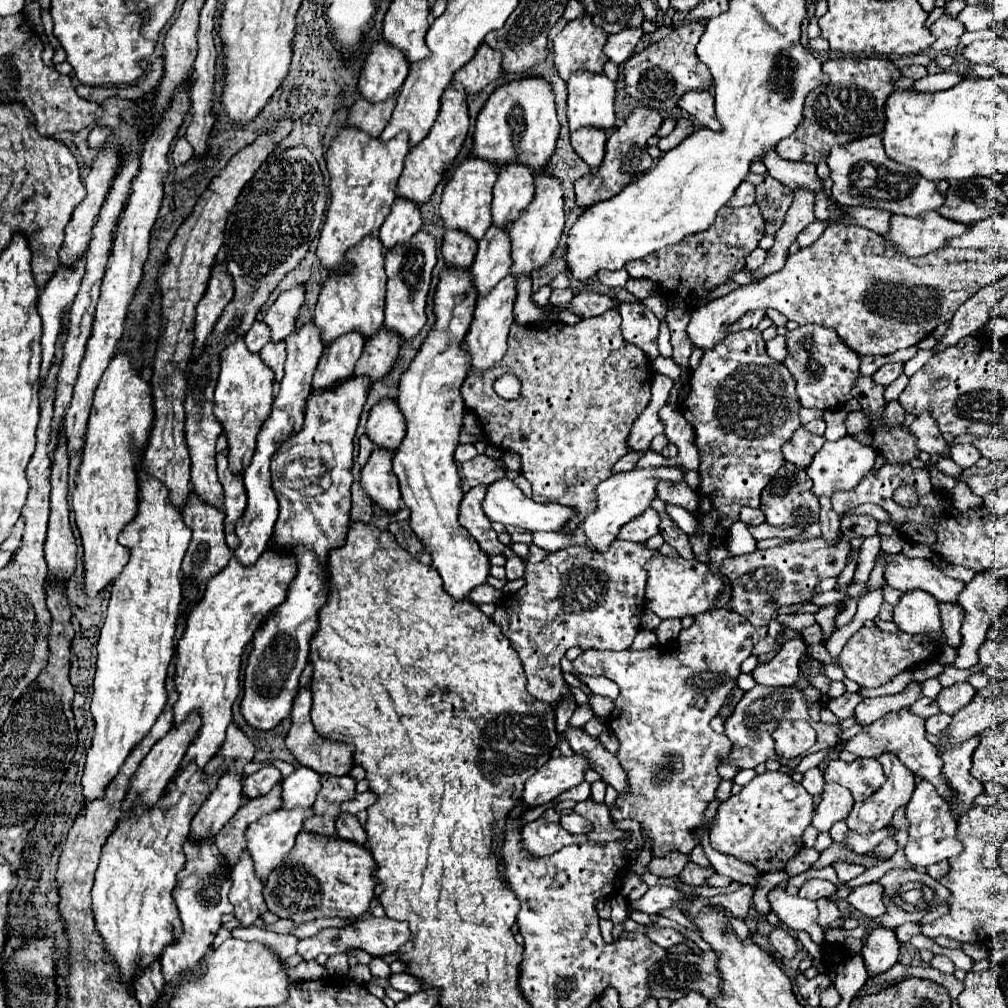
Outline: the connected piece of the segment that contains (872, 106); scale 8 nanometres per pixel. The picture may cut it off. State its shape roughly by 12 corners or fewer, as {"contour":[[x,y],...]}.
{"contour":[[889,59],[823,63],[789,161],[825,161],[833,145],[881,135],[901,77]]}

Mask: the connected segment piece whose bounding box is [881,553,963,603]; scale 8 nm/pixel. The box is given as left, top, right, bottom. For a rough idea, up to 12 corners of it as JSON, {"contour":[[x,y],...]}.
{"contour":[[885,555],[885,583],[957,603],[963,589],[929,559]]}

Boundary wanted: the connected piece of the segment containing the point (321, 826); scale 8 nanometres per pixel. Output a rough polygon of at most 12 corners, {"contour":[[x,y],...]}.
{"contour":[[321,777],[305,831],[335,835],[341,803],[355,795],[355,779]]}

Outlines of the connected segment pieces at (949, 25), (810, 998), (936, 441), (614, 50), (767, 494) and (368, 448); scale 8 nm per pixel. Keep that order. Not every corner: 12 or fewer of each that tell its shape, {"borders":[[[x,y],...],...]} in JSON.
{"borders":[[[943,15],[931,25],[937,37],[931,49],[947,51],[959,45],[963,23]],[[797,973],[801,997],[819,1007],[819,993],[829,985],[827,975],[805,979]],[[929,413],[907,427],[917,437],[921,451],[949,457],[947,441],[941,437]],[[641,29],[619,31],[605,45],[605,55],[617,65],[635,53]],[[783,463],[761,493],[769,525],[819,521],[805,469]],[[367,435],[359,437],[359,465],[365,465],[373,453],[373,443]]]}

